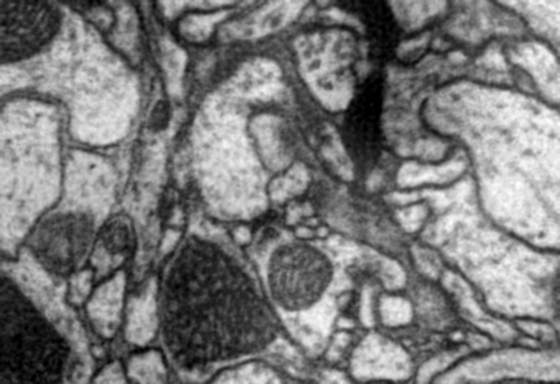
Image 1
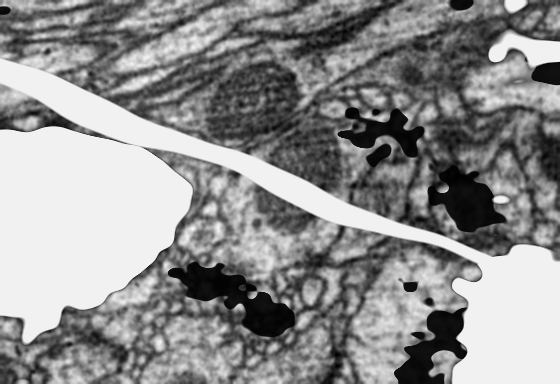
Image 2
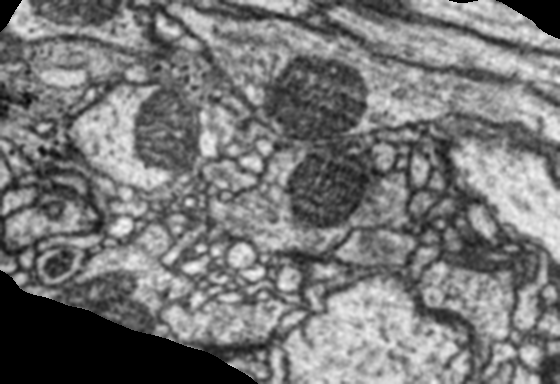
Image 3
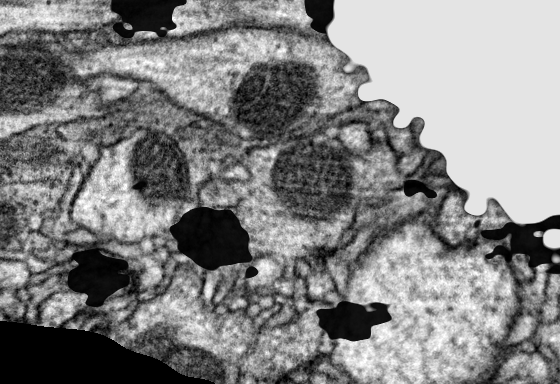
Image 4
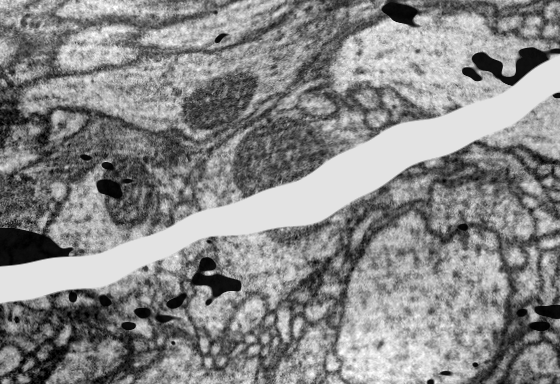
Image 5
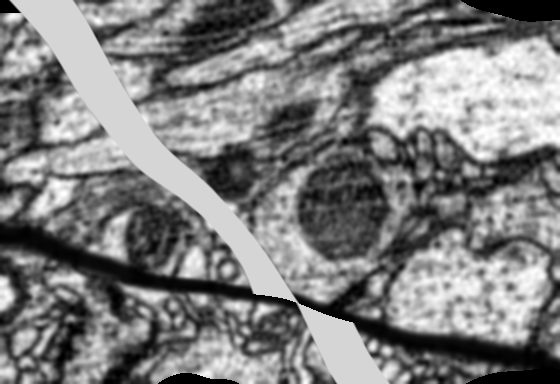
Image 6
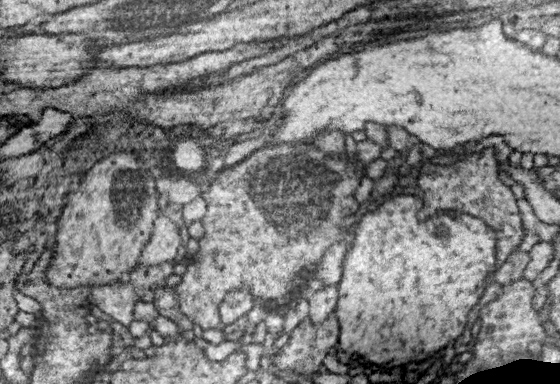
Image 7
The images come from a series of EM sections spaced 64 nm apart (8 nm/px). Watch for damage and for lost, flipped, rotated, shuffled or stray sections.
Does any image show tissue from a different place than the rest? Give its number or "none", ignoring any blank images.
1

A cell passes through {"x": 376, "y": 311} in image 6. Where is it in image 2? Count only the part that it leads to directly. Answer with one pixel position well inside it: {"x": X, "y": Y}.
{"x": 313, "y": 287}

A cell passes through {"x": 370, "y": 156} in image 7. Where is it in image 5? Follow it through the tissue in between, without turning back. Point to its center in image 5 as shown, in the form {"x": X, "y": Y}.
{"x": 377, "y": 119}

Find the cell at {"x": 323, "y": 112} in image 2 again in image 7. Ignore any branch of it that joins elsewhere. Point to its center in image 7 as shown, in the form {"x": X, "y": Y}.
{"x": 333, "y": 144}

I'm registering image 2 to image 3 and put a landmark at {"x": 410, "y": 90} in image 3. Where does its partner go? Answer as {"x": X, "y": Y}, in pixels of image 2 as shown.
{"x": 325, "y": 52}

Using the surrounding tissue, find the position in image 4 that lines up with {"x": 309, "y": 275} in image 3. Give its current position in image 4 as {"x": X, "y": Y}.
{"x": 336, "y": 265}

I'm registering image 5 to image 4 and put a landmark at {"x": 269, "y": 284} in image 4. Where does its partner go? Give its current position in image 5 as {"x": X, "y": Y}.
{"x": 263, "y": 321}

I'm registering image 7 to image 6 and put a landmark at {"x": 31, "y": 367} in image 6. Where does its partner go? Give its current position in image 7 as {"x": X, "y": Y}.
{"x": 4, "y": 376}

